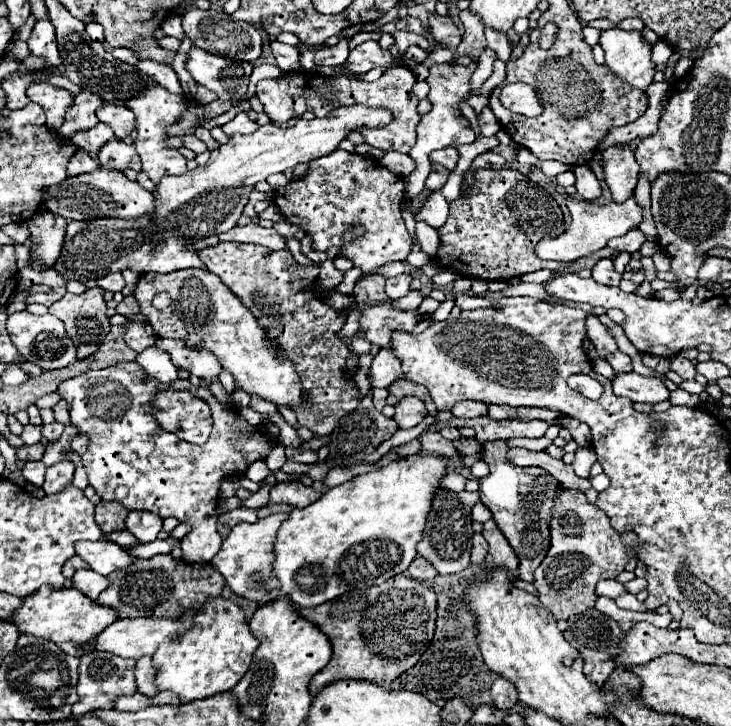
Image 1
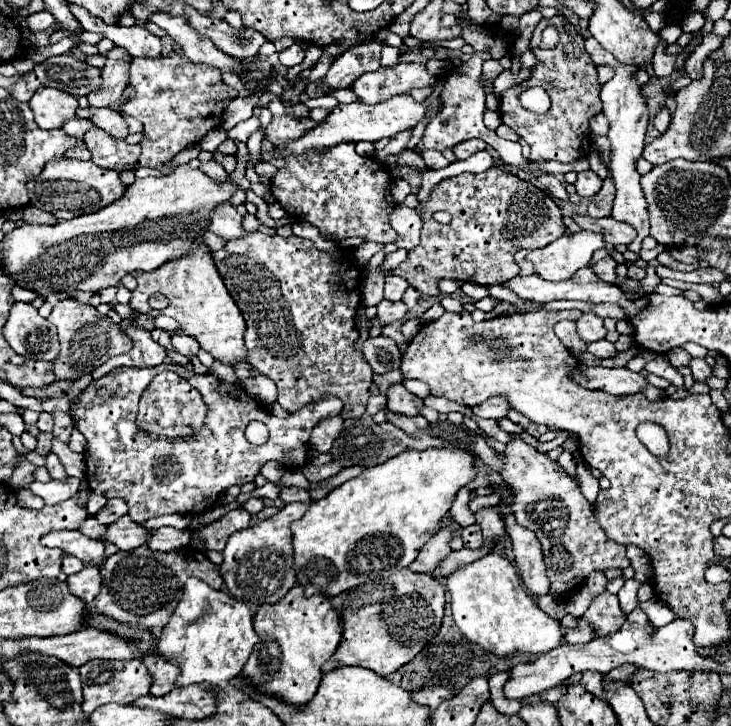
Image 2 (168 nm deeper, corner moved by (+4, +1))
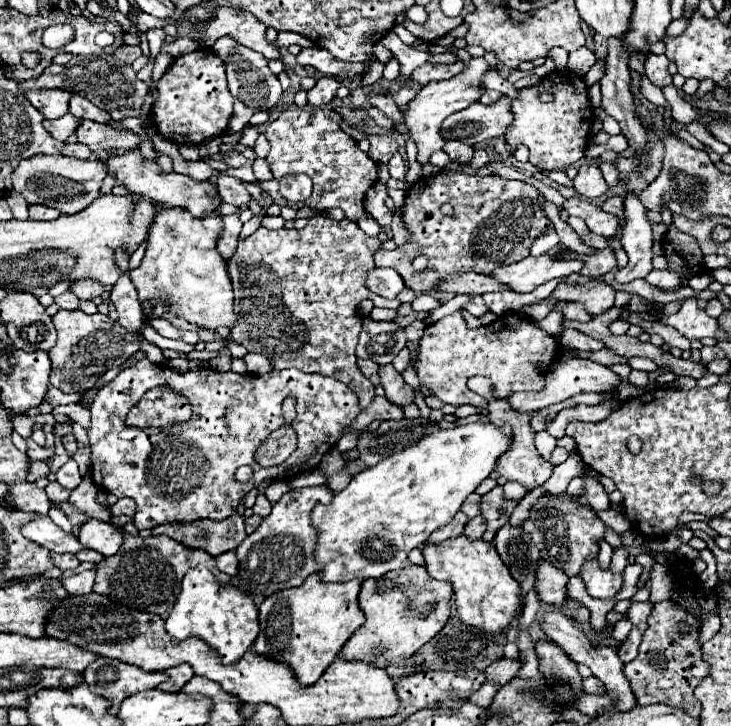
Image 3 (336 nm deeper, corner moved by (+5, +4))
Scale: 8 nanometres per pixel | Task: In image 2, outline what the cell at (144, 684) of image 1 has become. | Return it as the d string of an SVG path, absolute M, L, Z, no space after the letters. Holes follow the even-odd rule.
M146 654L142 662L148 666L148 672L152 676L152 686L150 686L152 696L164 696L170 690L174 690L174 680L176 680L176 674L180 672L176 670L176 666L172 666L170 662L164 662L158 654Z

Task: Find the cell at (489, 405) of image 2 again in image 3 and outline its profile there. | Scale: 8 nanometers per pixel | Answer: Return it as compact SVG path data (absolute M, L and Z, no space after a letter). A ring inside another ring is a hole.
M561 355L557 357L551 367L545 371L545 387L541 391L533 391L533 393L517 393L517 395L509 395L507 401L511 403L511 407L515 407L517 411L539 411L543 407L561 403L573 395L579 393L603 393L607 389L613 389L619 385L619 377L609 369L603 367L599 363L593 361L585 361L585 359L577 359L577 357L569 357L569 355Z

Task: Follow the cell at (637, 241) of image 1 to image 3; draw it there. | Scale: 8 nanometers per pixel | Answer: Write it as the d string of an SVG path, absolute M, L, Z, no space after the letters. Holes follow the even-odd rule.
M569 197L563 201L563 209L569 213L569 215L575 215L575 217L581 217L587 227L597 233L597 235L603 235L603 237L613 237L619 229L619 219L615 215L609 215L605 213L601 207L589 203L589 201L583 201L579 197Z

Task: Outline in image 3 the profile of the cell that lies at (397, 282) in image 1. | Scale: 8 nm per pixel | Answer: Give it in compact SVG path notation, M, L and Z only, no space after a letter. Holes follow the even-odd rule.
M371 269L367 271L365 287L385 299L395 299L397 293L403 289L403 279L395 273L395 269Z

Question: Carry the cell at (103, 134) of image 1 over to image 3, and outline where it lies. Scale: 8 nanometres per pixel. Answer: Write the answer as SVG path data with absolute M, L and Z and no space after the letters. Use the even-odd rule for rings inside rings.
M67 113L67 115L63 115L63 117L55 119L55 121L51 121L51 119L45 119L45 121L43 121L45 129L47 129L57 141L67 141L67 139L73 135L77 123L79 123L79 119L75 119L71 113Z

